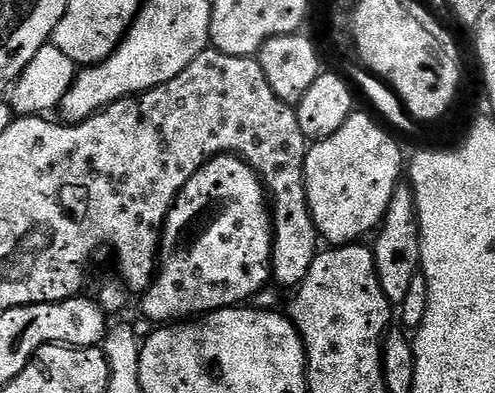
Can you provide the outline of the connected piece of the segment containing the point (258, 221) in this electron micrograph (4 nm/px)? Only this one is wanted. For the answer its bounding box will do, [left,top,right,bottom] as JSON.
[140,152,273,324]

